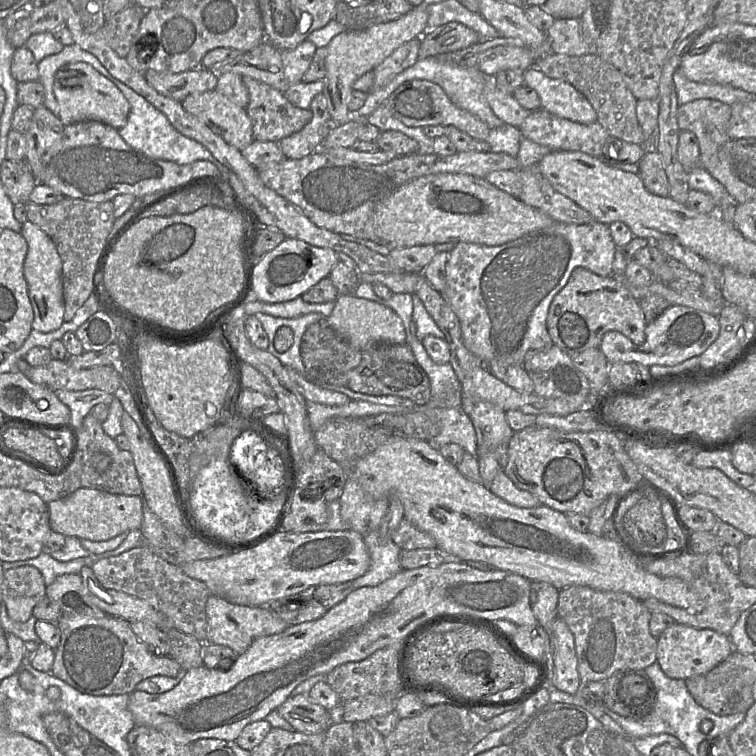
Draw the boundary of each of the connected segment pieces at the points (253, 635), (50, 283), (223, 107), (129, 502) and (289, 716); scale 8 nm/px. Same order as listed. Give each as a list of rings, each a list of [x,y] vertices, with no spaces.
[[[212,594],[206,602],[206,616],[208,643],[227,646],[238,655],[243,654],[255,639],[281,633],[289,626],[268,607],[241,606]]]
[[[24,222],[20,233],[28,245],[24,276],[34,311],[32,328],[39,332],[48,333],[57,330],[64,323],[62,260],[52,239],[32,222]]]
[[[216,89],[188,95],[182,106],[227,143],[242,150],[253,140],[253,123],[246,109]]]
[[[80,488],[47,504],[52,531],[66,537],[91,541],[109,540],[119,534],[140,529],[143,521],[143,497],[111,494],[94,488]]]
[[[290,695],[276,710],[295,731],[306,734],[325,733],[333,723],[330,712],[305,695]]]

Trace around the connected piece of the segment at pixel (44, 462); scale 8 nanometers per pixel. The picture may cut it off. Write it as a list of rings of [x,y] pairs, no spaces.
[[[11,424],[5,429],[3,440],[9,448],[46,468],[59,468],[64,463],[55,442],[43,432]]]

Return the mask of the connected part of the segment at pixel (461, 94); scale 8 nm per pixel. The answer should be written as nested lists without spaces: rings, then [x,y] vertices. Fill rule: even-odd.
[[[437,58],[418,59],[414,65],[393,77],[387,85],[375,91],[368,92],[365,104],[357,113],[359,115],[369,116],[379,106],[385,103],[392,92],[404,82],[413,79],[426,79],[438,84],[454,105],[478,117],[486,123],[490,129],[498,128],[502,126],[504,122],[494,114],[485,96],[485,88],[489,78],[492,77],[494,79],[494,76],[476,70],[477,69],[470,67],[460,67],[460,69],[458,69],[449,64],[442,64],[442,61]]]

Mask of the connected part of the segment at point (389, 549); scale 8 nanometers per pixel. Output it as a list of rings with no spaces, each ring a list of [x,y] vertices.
[[[370,533],[364,540],[371,565],[365,575],[349,581],[354,589],[379,585],[402,570],[399,560],[402,549],[392,540],[382,540],[379,533]]]

